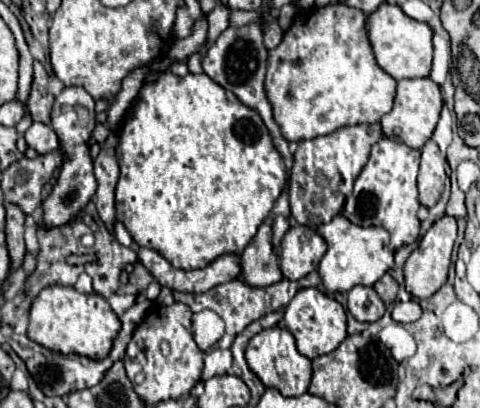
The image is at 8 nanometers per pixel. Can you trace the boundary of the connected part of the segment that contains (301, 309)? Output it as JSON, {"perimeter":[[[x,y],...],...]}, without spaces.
{"perimeter":[[[304,288],[298,290],[298,294],[290,300],[290,304],[284,310],[284,328],[290,330],[296,338],[298,350],[308,356],[310,360],[322,354],[330,354],[340,346],[340,342],[348,336],[346,332],[346,310],[342,308],[340,302],[334,298],[328,298],[316,288]]]}

